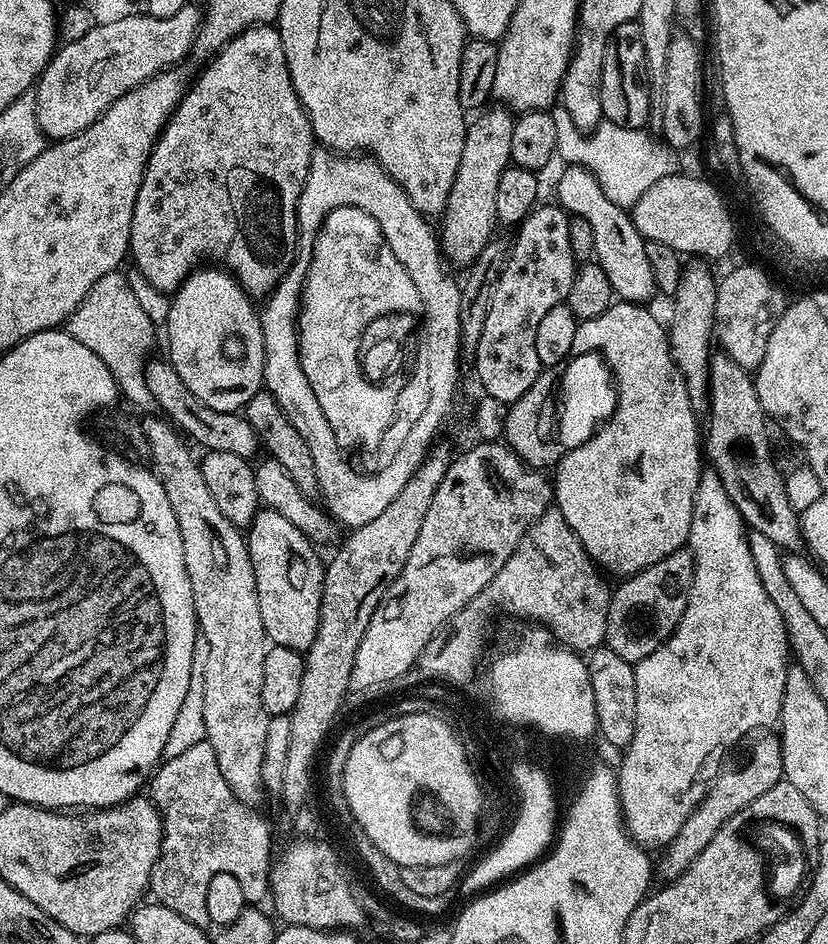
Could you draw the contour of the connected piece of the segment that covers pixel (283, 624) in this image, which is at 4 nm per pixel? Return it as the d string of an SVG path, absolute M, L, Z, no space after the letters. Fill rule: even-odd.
M273 508L257 511L246 529L246 539L265 637L275 646L286 646L301 654L308 652L318 634L325 561L320 561L313 541Z

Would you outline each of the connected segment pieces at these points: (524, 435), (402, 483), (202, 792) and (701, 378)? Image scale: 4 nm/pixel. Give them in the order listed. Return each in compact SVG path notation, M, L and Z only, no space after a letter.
M541 371L540 377L508 409L503 439L529 468L551 469L560 463L562 447L557 440L558 376L555 371Z
M304 242L297 243L296 257L290 270L278 282L278 286L269 292L259 309L262 326L262 342L264 343L264 388L272 395L274 402L282 406L286 418L290 418L294 430L302 434L306 446L314 457L314 474L318 478L319 493L323 496L323 505L329 516L337 525L345 529L361 528L373 518L378 518L398 494L402 494L422 463L422 452L414 446L410 451L402 451L398 458L390 461L392 472L388 472L388 480L370 480L367 475L355 472L344 461L345 453L340 443L334 438L334 430L330 430L330 422L326 422L326 414L322 414L322 406L318 406L318 398L302 370L299 352L299 332L296 328L296 317L300 311L300 295L304 289L304 279L312 257L311 247Z
M208 743L190 746L178 754L178 758L164 760L157 767L150 780L150 799L160 811L160 820L164 824L164 841L160 847L160 857L152 871L150 892L159 903L165 904L174 914L182 914L186 922L194 922L201 926L210 921L210 910L206 910L206 889L210 886L210 878L214 874L234 874L238 882L242 882L242 894L245 901L267 901L270 896L268 874L272 867L272 828L243 800L239 800L230 790L222 770L218 766L218 758L214 754L214 746Z
M704 262L685 263L682 282L678 282L678 290L674 297L676 305L672 308L672 328L670 324L670 343L672 357L686 382L688 397L692 409L697 414L707 413L708 410L708 361L714 355L715 300L717 277L712 277L709 266Z

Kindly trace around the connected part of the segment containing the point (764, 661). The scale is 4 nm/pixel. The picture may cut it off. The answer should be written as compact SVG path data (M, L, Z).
M711 470L701 471L698 490L694 498L694 510L690 522L690 534L687 547L692 553L694 562L694 582L690 586L690 598L686 602L684 616L678 622L678 626L672 631L672 635L654 654L642 658L634 665L636 670L636 719L631 729L632 741L623 753L624 761L618 767L618 787L620 790L620 809L624 811L624 826L629 836L645 850L652 848L663 849L672 843L672 839L682 830L686 818L700 805L700 800L706 791L706 784L700 781L700 775L704 772L704 763L715 754L719 748L728 748L731 744L739 742L743 736L751 737L755 728L764 728L767 724L775 725L780 718L780 707L783 704L783 686L786 685L786 674L790 665L790 647L786 626L783 625L782 614L778 612L770 595L759 580L758 570L755 569L754 560L751 558L748 545L749 529L744 520L738 514L734 502L730 502L730 494L722 486L718 474Z

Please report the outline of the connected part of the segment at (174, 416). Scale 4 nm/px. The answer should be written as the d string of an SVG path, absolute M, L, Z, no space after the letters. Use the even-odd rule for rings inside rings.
M167 358L149 359L144 366L146 374L146 386L150 386L150 394L152 395L152 403L189 441L197 440L201 444L201 449L209 452L225 452L226 454L238 454L244 460L251 461L252 455L257 451L261 451L262 445L256 432L250 426L250 422L244 419L243 415L235 412L223 412L222 410L214 410L210 406L206 406L206 402L202 402L198 398L194 398L194 394L190 394L190 390L186 386L186 382L182 382L182 378L178 378L178 370L174 370L171 360Z

